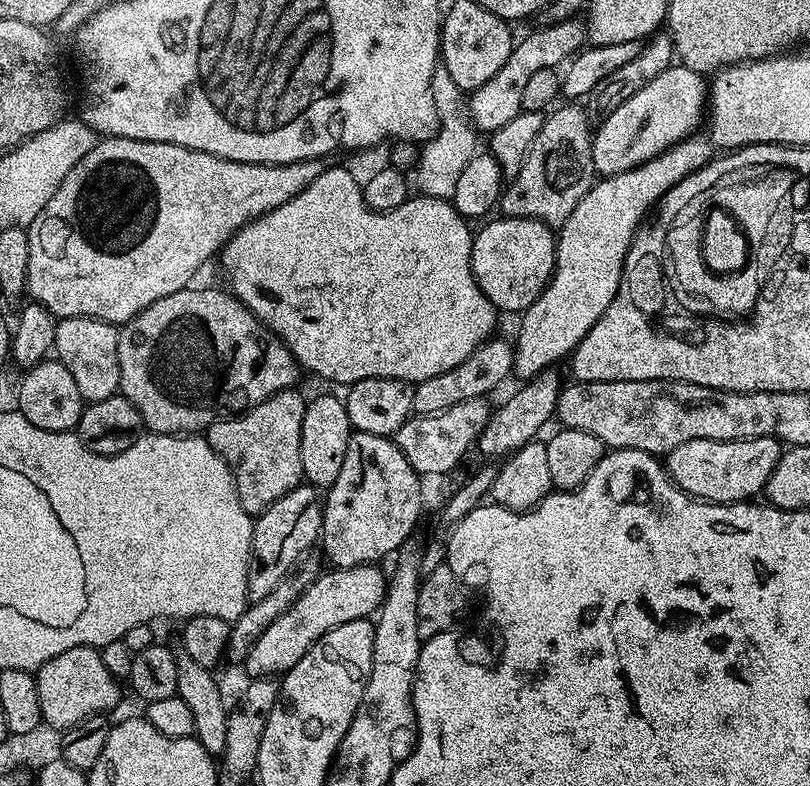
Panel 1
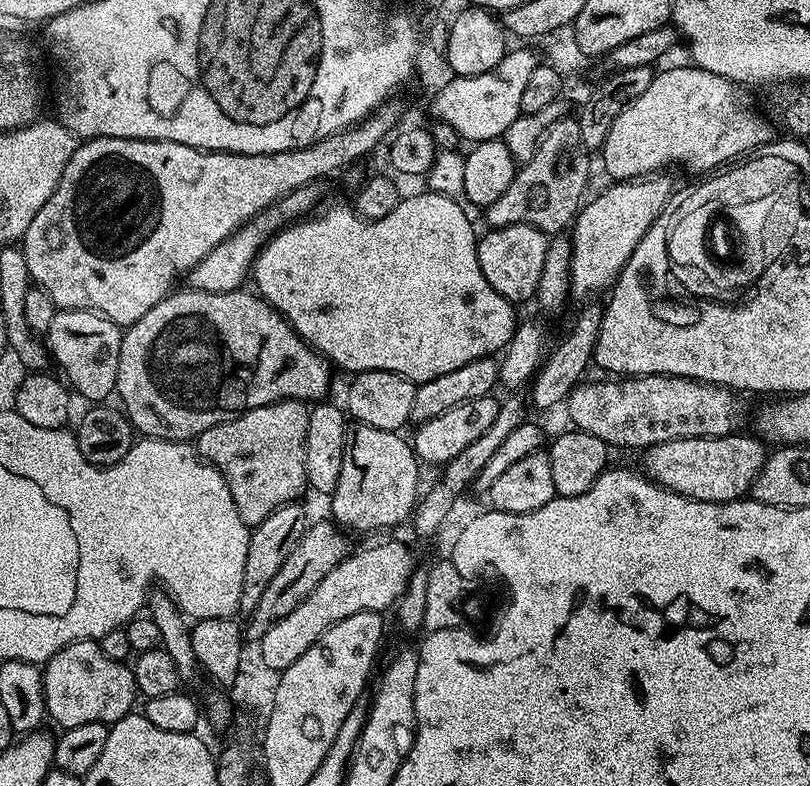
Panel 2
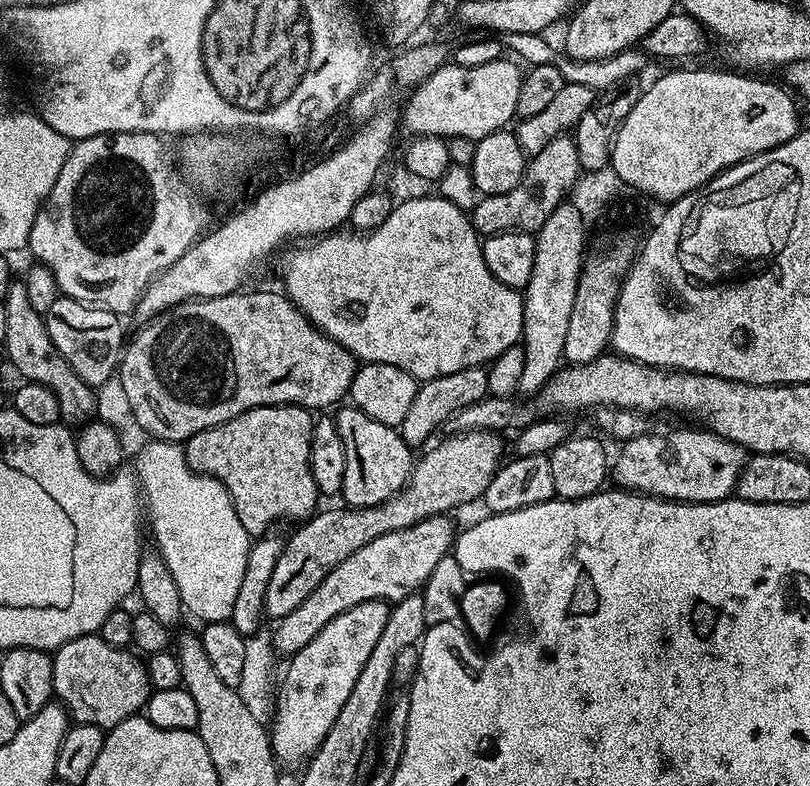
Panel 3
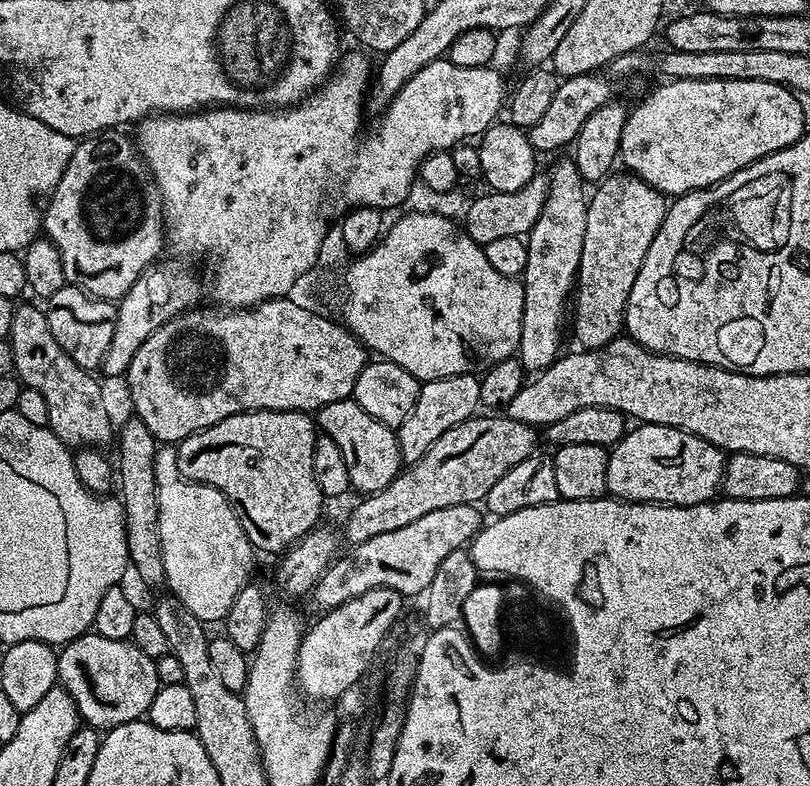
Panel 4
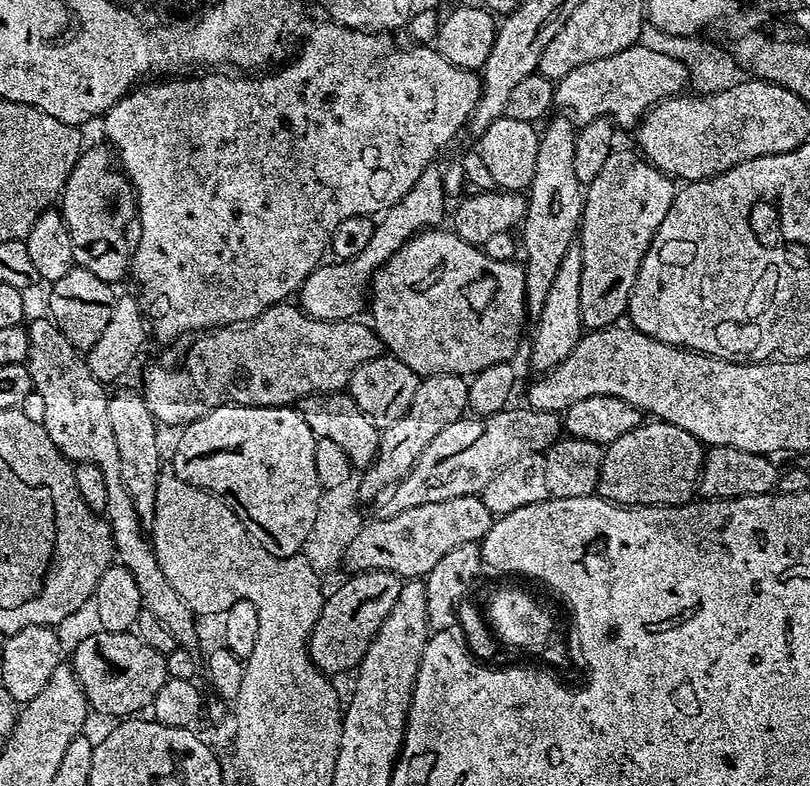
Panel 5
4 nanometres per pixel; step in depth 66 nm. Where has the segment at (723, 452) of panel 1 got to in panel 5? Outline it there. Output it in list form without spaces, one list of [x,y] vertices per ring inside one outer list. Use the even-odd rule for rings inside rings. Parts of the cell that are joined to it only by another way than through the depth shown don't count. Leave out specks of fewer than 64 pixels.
[[[658,419],[642,422],[616,441],[610,441],[604,448],[602,474],[596,492],[611,504],[625,506],[675,506],[689,503],[698,492],[700,467],[704,465],[705,451],[705,445],[698,438],[694,438],[694,434],[686,434],[686,430],[670,426],[670,422]]]

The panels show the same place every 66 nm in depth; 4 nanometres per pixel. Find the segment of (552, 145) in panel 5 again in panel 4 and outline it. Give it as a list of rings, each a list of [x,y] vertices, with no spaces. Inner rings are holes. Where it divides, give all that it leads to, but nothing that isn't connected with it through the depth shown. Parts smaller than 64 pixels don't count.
[[[571,158],[553,166],[548,176],[548,193],[538,222],[526,237],[526,270],[522,277],[524,305],[520,323],[518,359],[525,373],[539,374],[561,355],[560,323],[565,323],[566,309],[574,292],[582,258],[582,238],[586,238],[586,210],[589,193]],[[568,304],[568,305],[567,305]],[[564,307],[565,312],[564,312]]]

